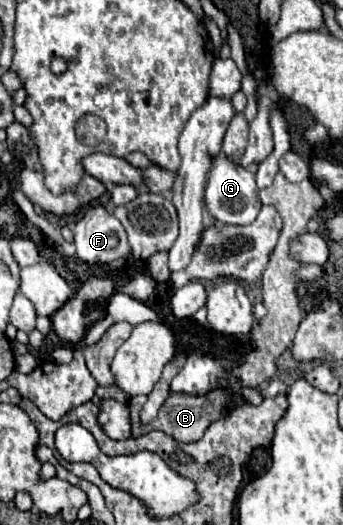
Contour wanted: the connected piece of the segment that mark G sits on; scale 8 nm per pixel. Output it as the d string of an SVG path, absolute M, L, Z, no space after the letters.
M216 156L212 162L212 168L208 172L204 202L206 202L210 216L222 224L250 224L256 220L262 208L262 202L258 198L258 186L254 182L254 174L250 174L242 166L236 166L226 156Z

